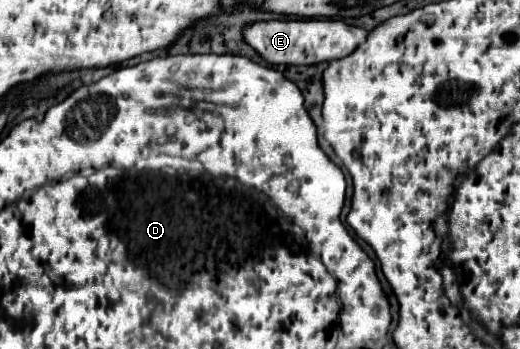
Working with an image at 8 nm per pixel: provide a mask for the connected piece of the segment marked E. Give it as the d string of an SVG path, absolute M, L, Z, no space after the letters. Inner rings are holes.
M275 19L275 21L259 21L255 25L245 27L245 41L261 53L261 57L269 63L285 63L285 65L315 65L321 61L343 59L359 47L369 35L369 31L361 27L347 25L335 19Z

